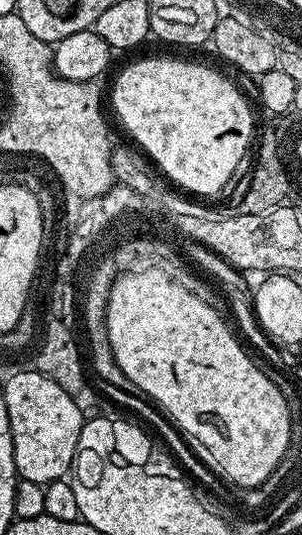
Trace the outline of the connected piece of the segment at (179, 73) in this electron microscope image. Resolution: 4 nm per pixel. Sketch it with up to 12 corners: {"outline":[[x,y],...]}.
{"outline":[[143,58],[109,102],[139,146],[215,194],[251,146],[223,74]]}

